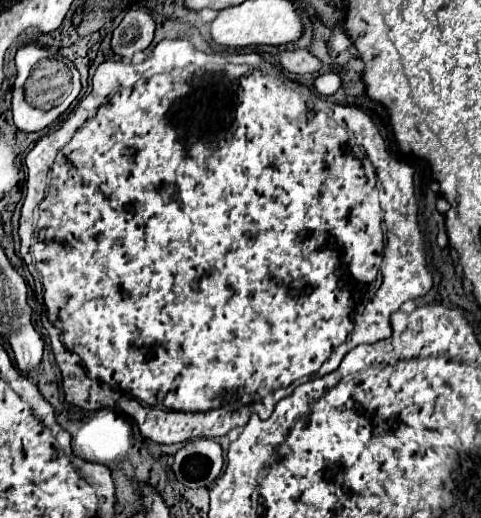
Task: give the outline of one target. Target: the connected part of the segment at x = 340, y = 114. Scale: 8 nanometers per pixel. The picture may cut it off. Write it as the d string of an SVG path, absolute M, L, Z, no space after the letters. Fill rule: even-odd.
M170 39L170 55L172 55L172 65L176 65L176 69L172 69L170 73L154 75L154 77L142 77L142 73L150 73L150 61L148 61L148 59L146 59L142 65L132 65L132 63L124 63L124 61L118 61L118 63L116 63L116 61L104 61L104 63L96 69L94 79L92 79L92 93L90 93L88 97L84 97L82 103L78 103L74 115L72 115L60 129L43 136L40 141L34 145L34 149L26 155L28 177L26 180L27 185L25 185L26 194L21 207L18 228L18 234L21 240L21 258L33 276L35 284L35 276L37 275L42 284L42 294L35 294L35 297L44 297L44 303L46 303L46 309L48 309L48 318L46 315L41 317L42 324L46 329L46 325L52 323L54 327L62 329L60 333L64 335L64 341L63 336L60 335L62 341L52 341L51 347L53 354L56 355L56 363L58 363L58 367L60 367L60 371L62 371L62 389L64 389L66 401L72 403L72 405L78 405L80 409L86 409L86 411L94 411L94 409L102 409L102 407L118 407L118 409L122 409L126 415L130 415L130 417L136 419L138 429L140 429L140 433L142 433L146 439L152 439L152 441L156 441L156 443L166 443L166 445L170 445L170 443L184 443L184 441L190 441L190 439L196 439L196 437L220 437L220 435L226 435L226 433L228 433L230 429L234 429L234 427L244 427L244 425L248 423L248 417L250 417L252 413L256 413L260 419L268 419L268 417L272 415L272 411L274 411L274 407L276 407L276 403L278 403L280 399L288 397L300 383L312 379L312 377L304 377L304 375L312 375L312 373L316 373L320 367L322 367L322 369L320 369L320 375L326 375L328 371L334 369L334 367L342 361L342 357L344 357L350 349L354 349L356 345L374 343L374 341L380 341L380 339L390 337L390 335L392 335L390 315L392 315L394 311L398 311L400 305L402 305L404 301L426 295L426 293L430 291L432 283L434 283L434 277L432 277L430 269L426 267L424 235L422 235L422 231L420 231L420 227L418 227L418 203L416 203L416 195L414 195L414 167L408 165L408 163L404 163L404 161L398 160L389 152L387 144L384 144L382 135L378 133L378 125L374 123L374 119L372 119L370 115L366 115L362 109L358 109L356 106L324 101L324 99L318 97L318 95L314 95L308 87L304 87L304 85L300 85L300 83L296 83L296 81L286 79L286 75L282 73L280 67L276 67L276 65L272 65L272 63L266 63L258 53L210 55L210 53L202 53L202 51L194 49L194 45L192 45L190 41L186 41L186 39ZM208 55L210 55L210 69L208 69L208 71L206 71L206 69L178 69L178 67L190 67L190 65L204 65L204 63L208 61L208 59L206 59ZM362 129L366 129L366 150L356 145L356 133L358 133L358 137L362 137ZM380 269L382 269L382 287L380 287L380 289L376 291L376 295L374 295L374 279L378 279L378 275L381 274ZM364 307L366 307L364 321L354 329L356 317L364 311ZM76 353L82 357L82 361L84 361L88 373L90 373L92 377L96 377L98 381L94 381L94 379L90 379L88 375L84 375L82 367L78 365L78 359L80 359L80 357L78 357ZM104 383L114 385L116 389L122 389L126 395L132 395L132 397L126 397L126 395L116 393L116 391L110 391L110 387L104 385ZM136 399L142 401L142 403L146 403L146 405L162 405L162 409L140 405Z

